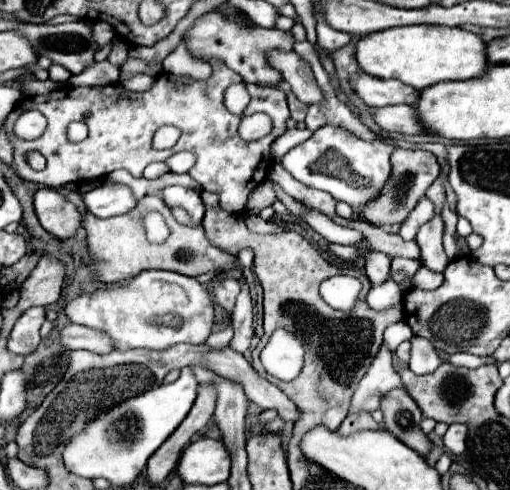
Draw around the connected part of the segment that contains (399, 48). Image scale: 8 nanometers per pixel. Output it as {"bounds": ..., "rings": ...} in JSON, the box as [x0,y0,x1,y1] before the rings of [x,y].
{"bounds":[356,25,488,89],"rings":[[[408,25],[364,35],[356,43],[356,61],[358,67],[372,77],[398,79],[414,89],[424,89],[448,79],[472,79],[488,67],[484,43],[478,35],[444,25]]]}

